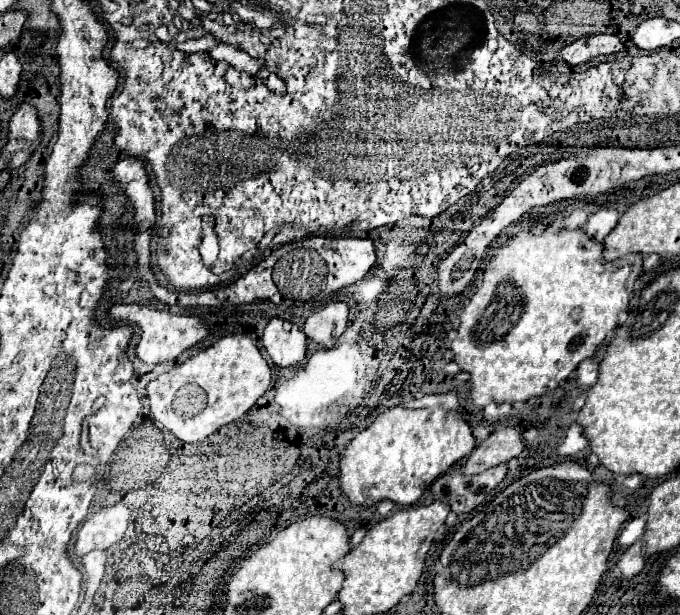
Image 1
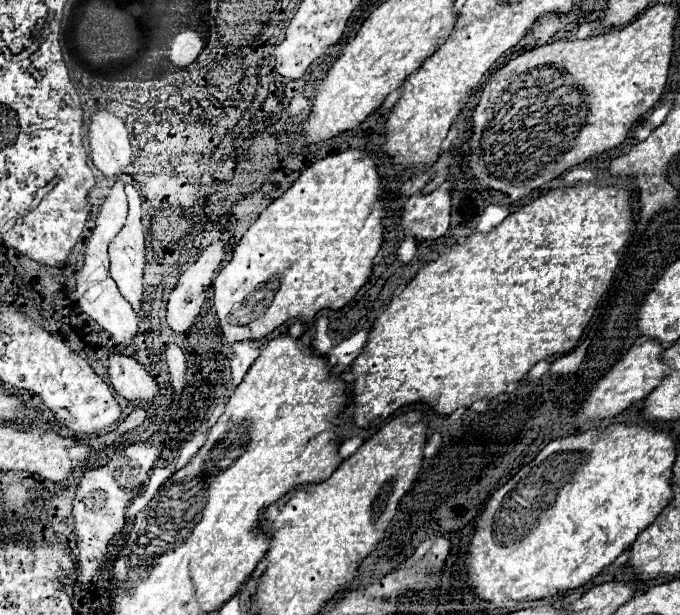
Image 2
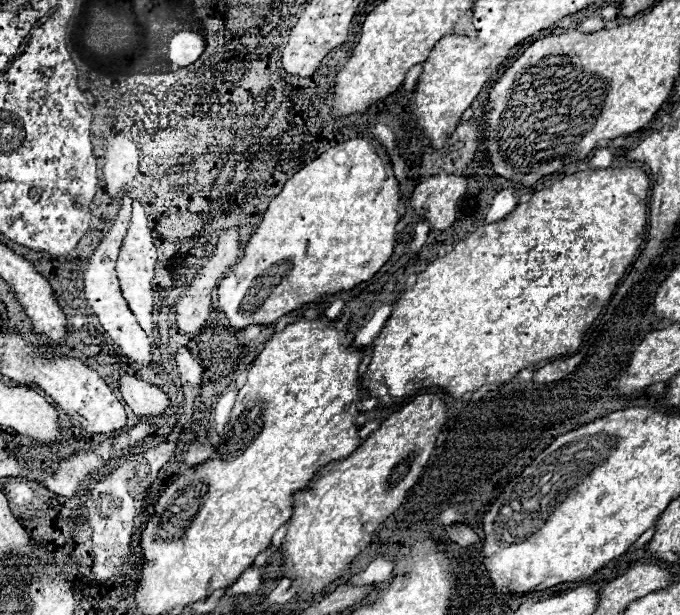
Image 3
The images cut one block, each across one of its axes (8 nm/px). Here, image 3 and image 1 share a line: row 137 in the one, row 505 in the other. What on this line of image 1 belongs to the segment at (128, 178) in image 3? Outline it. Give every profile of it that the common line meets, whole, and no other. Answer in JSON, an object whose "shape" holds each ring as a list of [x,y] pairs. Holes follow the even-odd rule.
{"shape":[[[122,504],[108,506],[106,510],[92,514],[78,530],[74,554],[86,556],[92,550],[110,548],[112,544],[116,544],[122,538],[124,530],[128,526],[128,518],[130,518],[130,510]]]}

